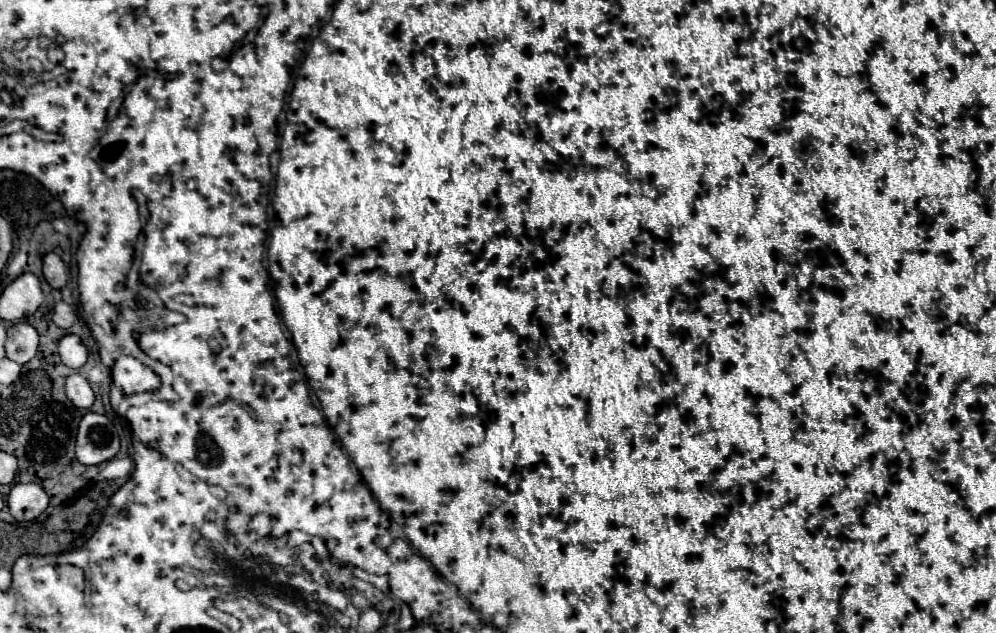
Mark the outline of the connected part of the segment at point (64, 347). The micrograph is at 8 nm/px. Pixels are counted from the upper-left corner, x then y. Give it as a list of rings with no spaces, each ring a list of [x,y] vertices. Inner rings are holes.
[[[66,334],[62,340],[60,340],[60,346],[58,346],[58,354],[62,358],[62,362],[70,368],[82,368],[86,358],[88,358],[88,350],[86,346],[82,344],[82,340],[74,334]]]

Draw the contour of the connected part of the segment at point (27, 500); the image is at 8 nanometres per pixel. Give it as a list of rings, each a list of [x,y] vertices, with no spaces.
[[[12,484],[8,508],[16,520],[34,520],[48,508],[48,494],[40,484]]]

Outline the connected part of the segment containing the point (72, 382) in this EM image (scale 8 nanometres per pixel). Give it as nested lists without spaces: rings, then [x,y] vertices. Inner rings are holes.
[[[72,374],[66,380],[66,396],[78,408],[90,408],[94,404],[94,392],[92,392],[88,380],[80,374]]]

